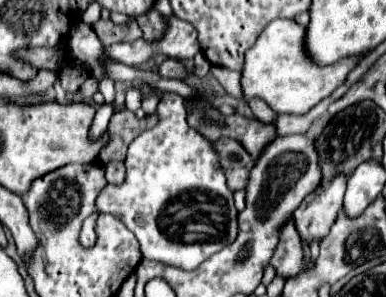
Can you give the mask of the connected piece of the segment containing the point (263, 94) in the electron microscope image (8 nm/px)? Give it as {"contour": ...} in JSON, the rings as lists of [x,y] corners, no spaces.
{"contour":[[[274,19],[258,37],[254,47],[246,51],[242,73],[242,89],[246,99],[260,97],[276,113],[306,113],[334,89],[338,89],[348,73],[362,61],[362,57],[346,57],[332,65],[318,65],[306,53],[306,27],[294,19]]]}

